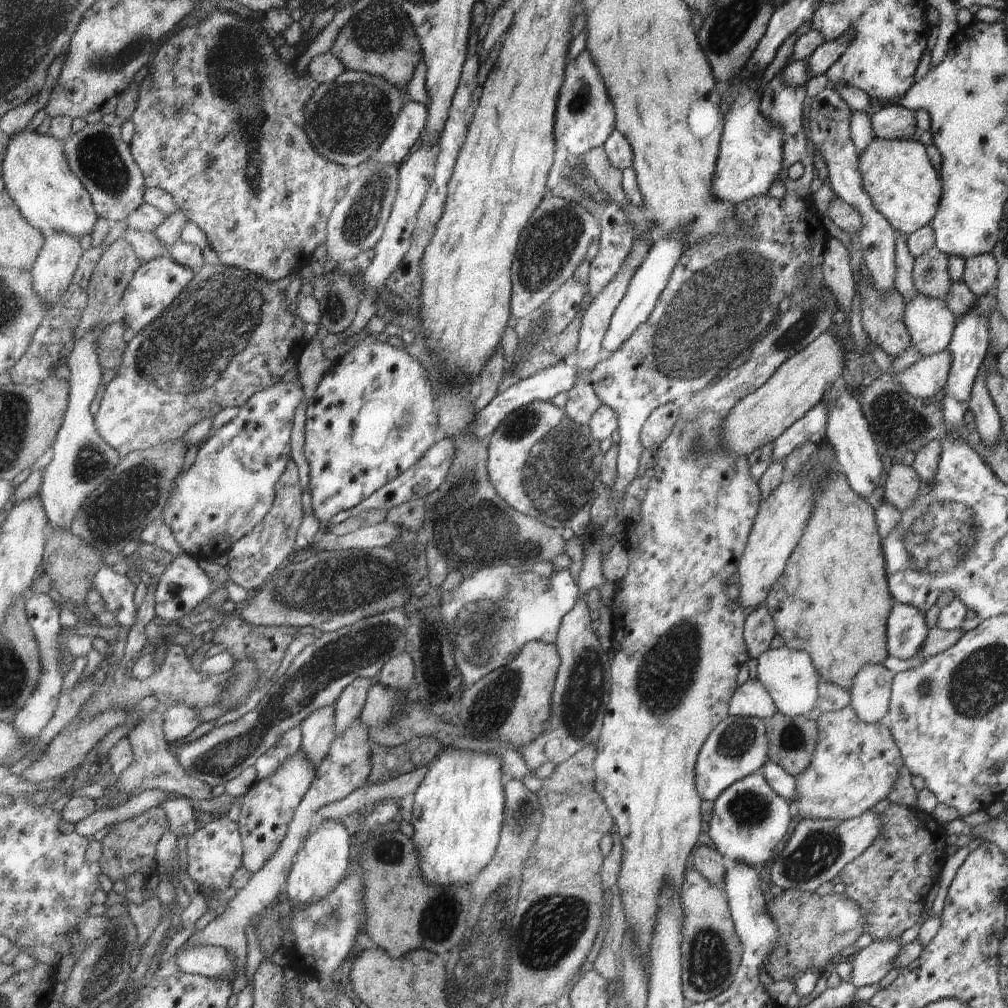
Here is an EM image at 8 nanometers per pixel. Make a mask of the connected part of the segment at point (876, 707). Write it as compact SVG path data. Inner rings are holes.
M866 665L855 674L848 692L849 706L858 720L863 723L885 721L893 676L883 665Z

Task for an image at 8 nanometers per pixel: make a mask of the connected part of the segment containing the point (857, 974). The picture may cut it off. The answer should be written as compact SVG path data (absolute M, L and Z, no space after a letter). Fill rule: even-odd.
M899 938L890 940L872 940L862 950L858 950L850 963L852 974L850 984L859 987L878 984L893 968L900 950Z

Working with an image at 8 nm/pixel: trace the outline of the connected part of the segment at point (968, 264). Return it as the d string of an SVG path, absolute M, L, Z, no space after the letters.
M992 254L978 255L964 260L962 282L975 297L994 292L998 269Z

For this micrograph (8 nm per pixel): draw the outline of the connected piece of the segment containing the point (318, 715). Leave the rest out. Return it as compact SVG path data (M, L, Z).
M336 706L321 708L309 719L303 722L302 726L302 748L309 756L312 764L318 768L322 761L328 756L331 746L336 738Z

